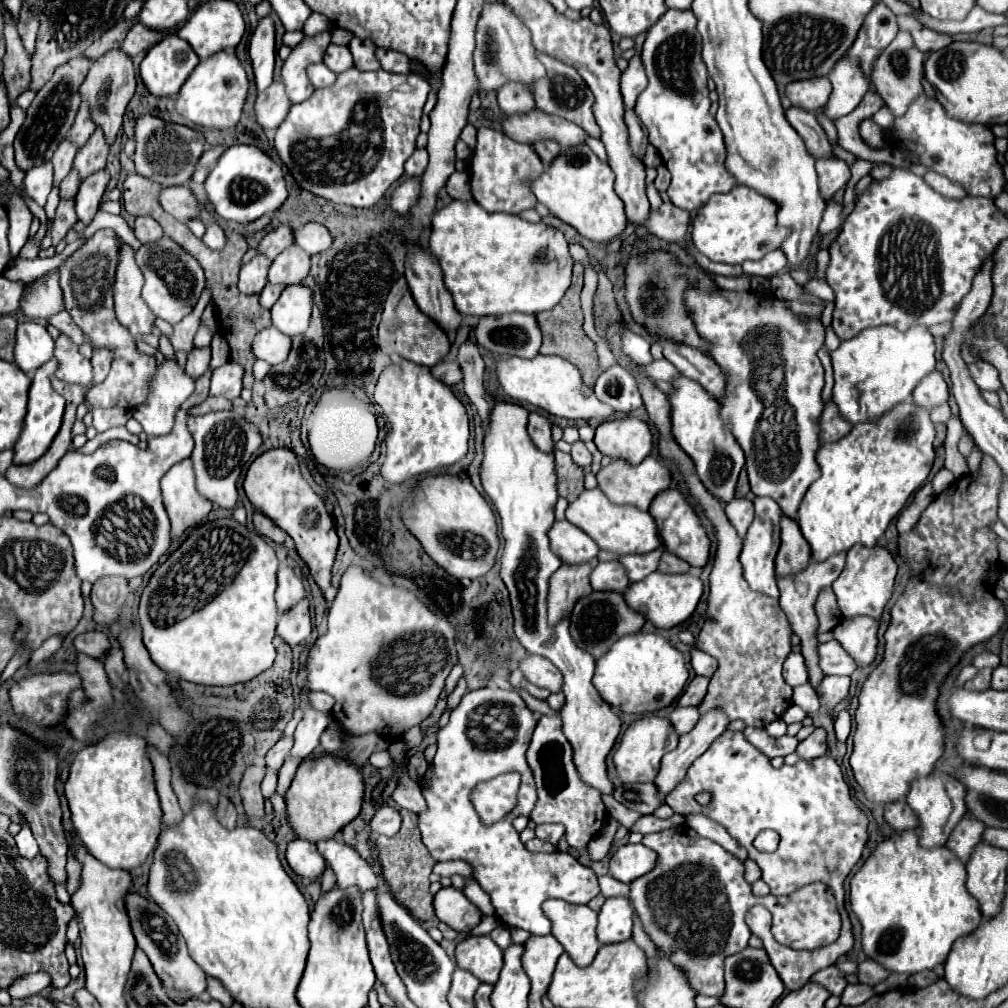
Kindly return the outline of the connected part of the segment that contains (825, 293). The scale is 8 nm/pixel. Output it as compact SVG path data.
M810 280L808 282L808 290L812 290L812 294L824 302L834 302L834 292L826 282L820 280Z

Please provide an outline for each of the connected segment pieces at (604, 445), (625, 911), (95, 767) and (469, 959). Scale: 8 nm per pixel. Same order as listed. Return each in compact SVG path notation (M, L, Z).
M632 416L604 420L596 428L594 444L606 456L640 464L652 450L652 432L644 420Z
M624 896L606 898L598 914L598 942L614 944L624 942L632 936L632 904Z
M110 732L108 738L96 746L82 748L70 766L66 798L74 830L96 860L130 872L142 866L154 852L162 824L162 810L144 738Z
M466 936L456 946L456 964L468 972L472 972L480 982L494 984L498 980L498 974L502 970L502 950L490 936Z

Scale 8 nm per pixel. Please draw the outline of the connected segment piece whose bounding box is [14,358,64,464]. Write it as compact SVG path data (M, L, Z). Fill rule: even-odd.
M52 358L40 370L36 370L36 376L30 386L28 414L24 418L24 428L22 428L22 434L14 446L14 464L30 464L30 462L38 460L48 450L56 432L60 430L62 414L64 414L64 398L50 384L50 376L56 372L56 368L58 368L58 360Z

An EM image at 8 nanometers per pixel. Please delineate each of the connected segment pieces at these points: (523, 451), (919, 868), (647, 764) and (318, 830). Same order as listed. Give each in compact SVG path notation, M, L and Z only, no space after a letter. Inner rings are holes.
M496 404L490 416L490 430L484 436L484 460L480 468L484 492L494 502L504 536L502 554L502 580L510 592L514 612L514 632L518 642L530 652L548 658L564 676L562 692L566 704L560 710L564 722L564 734L574 748L574 764L580 778L602 794L612 792L612 782L606 774L606 756L612 750L620 734L620 718L600 698L592 686L594 658L580 650L570 636L570 616L552 626L548 622L548 578L562 566L562 560L552 552L548 540L548 528L554 522L554 506L558 500L554 454L544 454L534 448L526 432L528 412L516 404Z
M918 830L898 832L876 846L872 856L850 880L850 910L862 924L864 954L896 974L916 974L944 964L952 944L976 930L982 922L976 900L966 890L964 864L944 846L932 850L920 848Z
M650 714L632 722L622 734L618 750L614 752L614 766L616 766L618 778L622 782L652 782L660 770L660 758L676 744L678 744L678 736L668 718Z
M332 754L306 758L298 766L292 786L286 792L288 822L294 828L296 836L304 840L318 842L324 838L332 838L360 814L362 798L364 798L364 776L360 766L356 766L350 760L340 760Z

